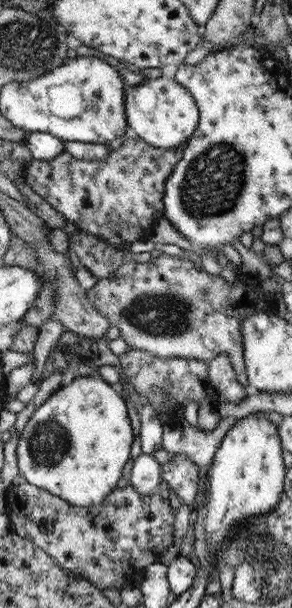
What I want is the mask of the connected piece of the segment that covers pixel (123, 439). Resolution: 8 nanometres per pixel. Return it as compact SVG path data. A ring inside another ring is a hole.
M76 377L68 386L61 385L58 392L32 414L16 448L18 469L27 484L46 490L74 507L98 507L114 492L122 480L122 470L130 460L130 446L134 440L127 401L114 388L104 378Z

